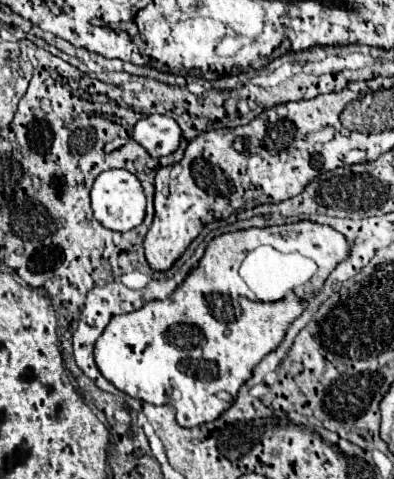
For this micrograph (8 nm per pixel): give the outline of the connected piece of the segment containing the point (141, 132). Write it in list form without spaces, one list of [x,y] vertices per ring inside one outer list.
[[[152,114],[138,120],[132,136],[138,144],[142,144],[142,148],[146,148],[146,152],[150,152],[150,156],[164,158],[178,150],[182,130],[176,120],[162,114]]]

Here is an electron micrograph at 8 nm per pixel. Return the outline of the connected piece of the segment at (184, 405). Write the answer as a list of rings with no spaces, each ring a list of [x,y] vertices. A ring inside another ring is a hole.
[[[308,220],[296,224],[284,224],[284,226],[250,228],[250,230],[222,234],[208,244],[200,264],[186,276],[186,280],[176,288],[176,292],[170,298],[148,302],[140,310],[112,318],[112,322],[106,326],[94,348],[98,370],[120,392],[132,398],[150,402],[154,406],[162,406],[162,404],[174,406],[176,420],[184,428],[194,428],[204,422],[214,422],[222,412],[226,412],[234,404],[234,396],[238,394],[240,386],[246,380],[250,380],[256,364],[266,354],[270,354],[280,346],[290,324],[304,312],[302,300],[318,294],[324,286],[324,280],[342,260],[346,260],[346,256],[350,256],[350,244],[338,230]],[[262,244],[270,244],[280,252],[300,252],[302,256],[308,256],[318,264],[318,274],[302,288],[304,294],[288,296],[274,304],[264,304],[254,296],[254,292],[240,278],[238,268],[244,256]]]

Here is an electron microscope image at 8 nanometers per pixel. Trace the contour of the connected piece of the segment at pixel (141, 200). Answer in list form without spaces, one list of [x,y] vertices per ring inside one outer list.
[[[114,168],[114,170],[106,170],[102,172],[94,186],[92,186],[92,210],[94,210],[94,218],[108,230],[114,230],[114,232],[128,232],[136,226],[142,224],[144,216],[146,216],[146,196],[144,196],[144,190],[138,182],[138,178],[134,174],[130,174],[128,170],[120,170],[120,168]]]

